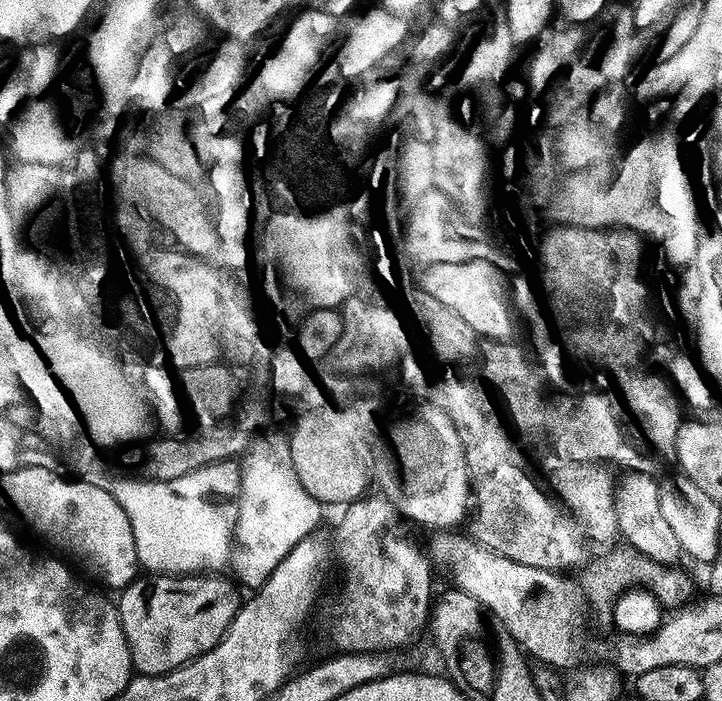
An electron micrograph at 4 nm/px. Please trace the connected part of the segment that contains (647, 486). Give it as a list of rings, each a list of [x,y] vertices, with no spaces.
[[[629,472],[619,477],[616,486],[616,530],[625,543],[646,554],[646,558],[672,566],[679,561],[676,559],[681,559],[680,543],[674,529],[662,515],[660,484],[652,479],[646,472]]]

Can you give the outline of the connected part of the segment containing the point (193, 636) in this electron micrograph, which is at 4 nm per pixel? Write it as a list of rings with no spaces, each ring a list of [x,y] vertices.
[[[144,574],[119,593],[120,625],[124,631],[124,641],[128,643],[132,655],[133,669],[137,673],[145,676],[160,676],[164,672],[172,672],[176,668],[181,668],[189,660],[193,660],[194,657],[201,656],[203,652],[209,652],[220,641],[238,607],[236,592],[232,589],[233,581],[223,580],[222,577],[223,575],[220,574],[190,576]]]

